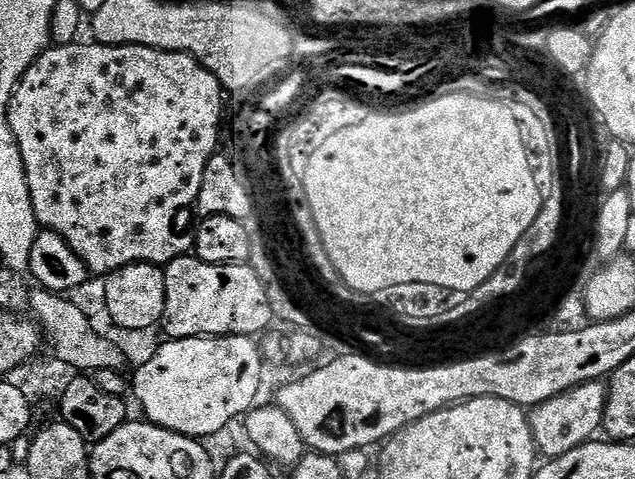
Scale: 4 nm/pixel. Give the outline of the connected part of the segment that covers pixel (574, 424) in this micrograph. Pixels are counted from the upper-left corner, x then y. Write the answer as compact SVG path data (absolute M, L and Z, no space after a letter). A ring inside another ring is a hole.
M585 382L579 386L573 386L563 394L557 394L552 400L533 407L529 415L530 431L534 437L534 445L543 459L559 458L568 452L572 452L577 446L583 446L591 441L599 433L606 403L607 383Z

